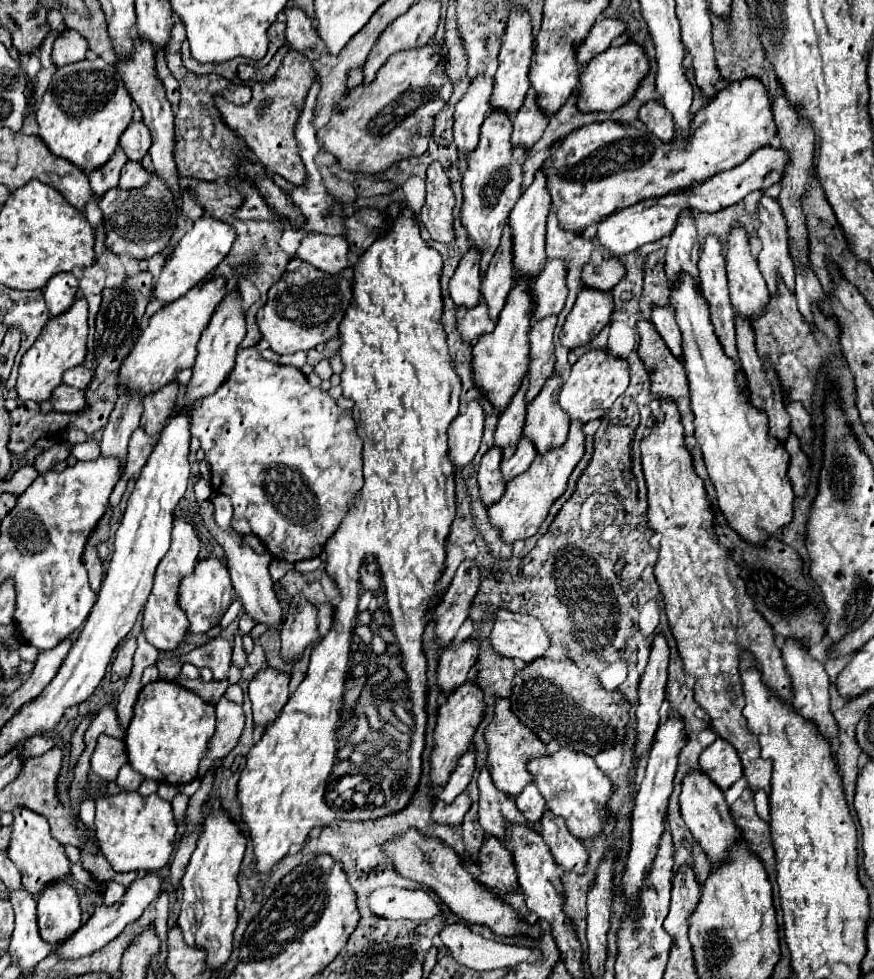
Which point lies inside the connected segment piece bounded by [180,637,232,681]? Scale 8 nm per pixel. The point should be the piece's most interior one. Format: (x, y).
(215, 655)

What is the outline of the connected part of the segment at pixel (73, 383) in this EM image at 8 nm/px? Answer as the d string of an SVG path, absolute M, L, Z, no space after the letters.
M80 365L80 367L70 369L68 373L64 373L64 383L70 385L70 387L76 387L76 389L84 391L92 383L92 377L94 377L94 371L86 369L84 365Z

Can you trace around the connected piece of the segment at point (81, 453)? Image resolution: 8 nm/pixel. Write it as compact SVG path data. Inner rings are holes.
M86 441L86 443L78 443L72 449L72 455L78 461L94 461L100 457L100 445L96 441Z

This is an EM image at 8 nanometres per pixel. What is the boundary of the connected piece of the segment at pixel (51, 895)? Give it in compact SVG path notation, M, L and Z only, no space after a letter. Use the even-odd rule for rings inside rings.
M58 881L58 885L48 885L48 889L44 889L44 893L38 899L38 927L40 927L40 937L50 943L50 945L60 945L64 943L72 933L76 933L80 929L80 903L78 903L78 895L74 891L72 885Z

